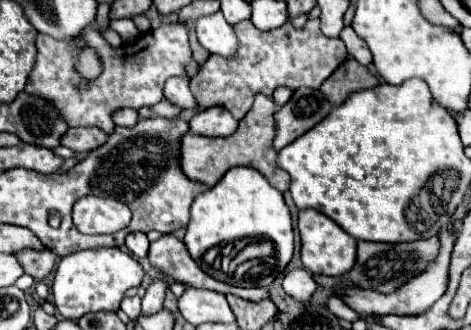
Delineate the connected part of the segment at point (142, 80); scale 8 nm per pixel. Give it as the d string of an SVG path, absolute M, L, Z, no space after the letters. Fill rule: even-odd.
M176 21L160 25L148 37L148 47L136 53L124 53L124 49L112 47L100 31L86 27L78 37L70 41L58 41L50 35L38 35L36 47L36 67L30 73L26 83L26 93L34 97L42 97L54 105L58 115L66 121L68 127L98 127L106 135L114 133L116 123L112 121L112 113L122 107L144 107L156 105L164 99L164 83L170 77L186 77L186 65L192 61L192 49L188 39L190 27ZM82 49L94 49L102 63L102 73L96 79L84 79L76 71L78 57ZM80 85L86 85L80 89Z

